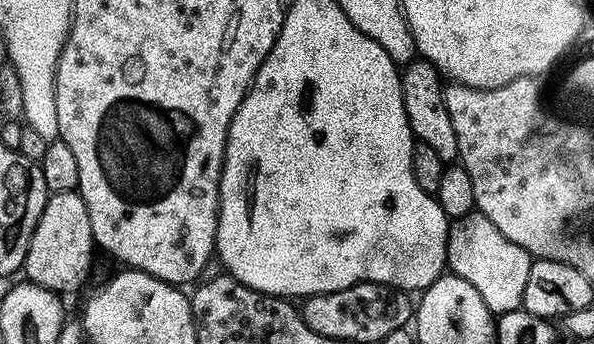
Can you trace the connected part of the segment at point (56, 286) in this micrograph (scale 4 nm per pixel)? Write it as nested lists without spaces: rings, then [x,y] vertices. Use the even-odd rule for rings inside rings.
[[[78,190],[48,194],[41,221],[37,221],[37,229],[33,229],[33,241],[29,241],[29,253],[23,262],[23,271],[26,278],[39,287],[56,293],[75,291],[86,281],[91,271],[91,254],[96,254],[96,251],[93,229],[89,225],[89,209],[85,209],[85,201],[79,196]]]

